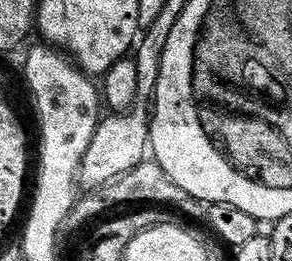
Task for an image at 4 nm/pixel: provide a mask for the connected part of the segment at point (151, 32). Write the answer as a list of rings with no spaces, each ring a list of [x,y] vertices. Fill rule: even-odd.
[[[155,26],[145,29],[139,37],[134,50],[137,66],[134,101],[125,112],[114,112],[110,114],[112,116],[105,115],[99,119],[78,167],[77,181],[83,189],[96,190],[103,187],[145,159],[149,145],[150,101],[153,99],[159,76],[159,63],[162,61],[164,46],[167,45],[170,33],[168,26]]]

